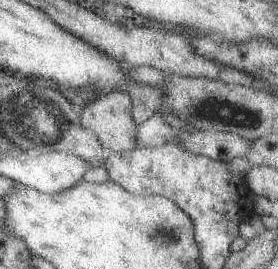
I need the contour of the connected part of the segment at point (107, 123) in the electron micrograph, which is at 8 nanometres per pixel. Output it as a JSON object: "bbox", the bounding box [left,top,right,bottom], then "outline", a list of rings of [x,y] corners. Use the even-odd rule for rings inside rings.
{"bbox":[78,92,139,153],"outline":[[[126,92],[106,93],[94,100],[86,100],[84,109],[78,110],[78,113],[80,127],[92,131],[109,153],[122,153],[136,148],[136,129],[139,125],[131,117],[131,101]]]}

